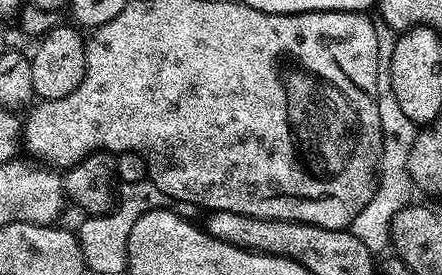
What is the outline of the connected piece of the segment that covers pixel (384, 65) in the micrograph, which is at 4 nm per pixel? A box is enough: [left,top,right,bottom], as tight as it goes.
[349,23,419,255]

